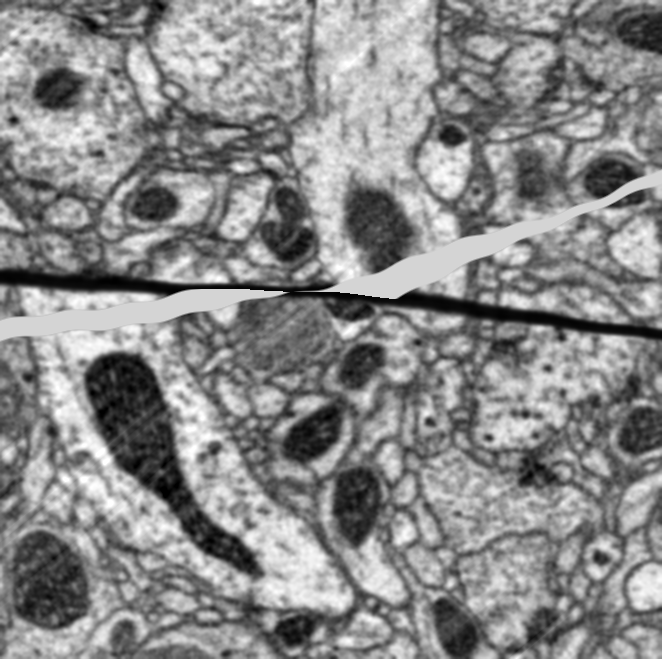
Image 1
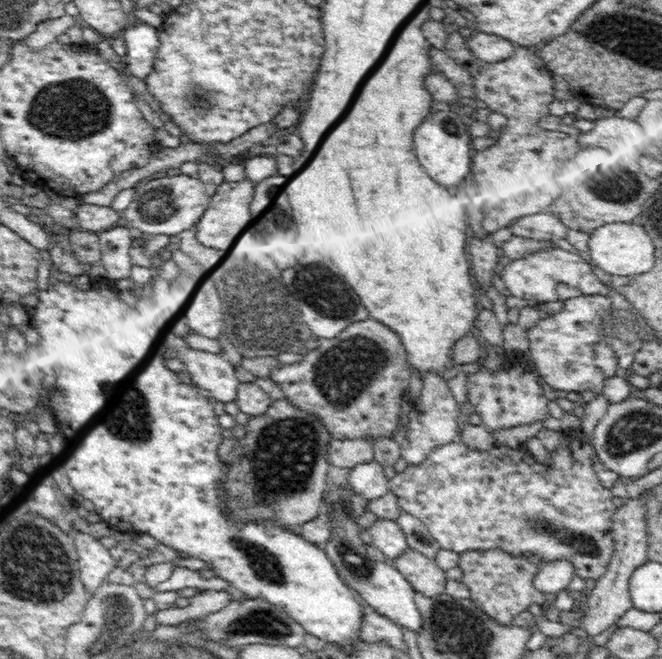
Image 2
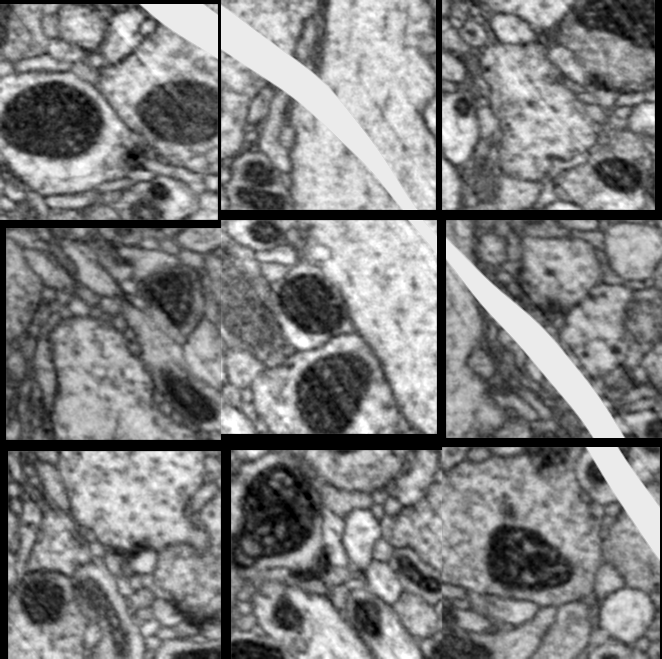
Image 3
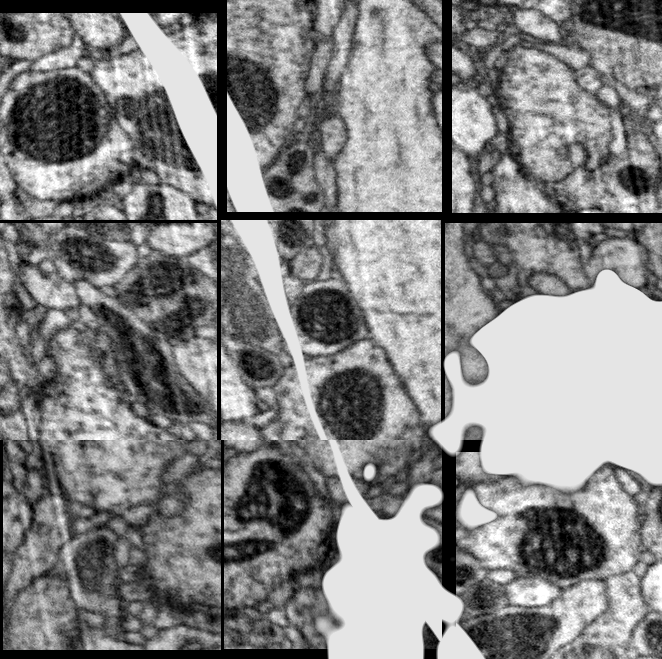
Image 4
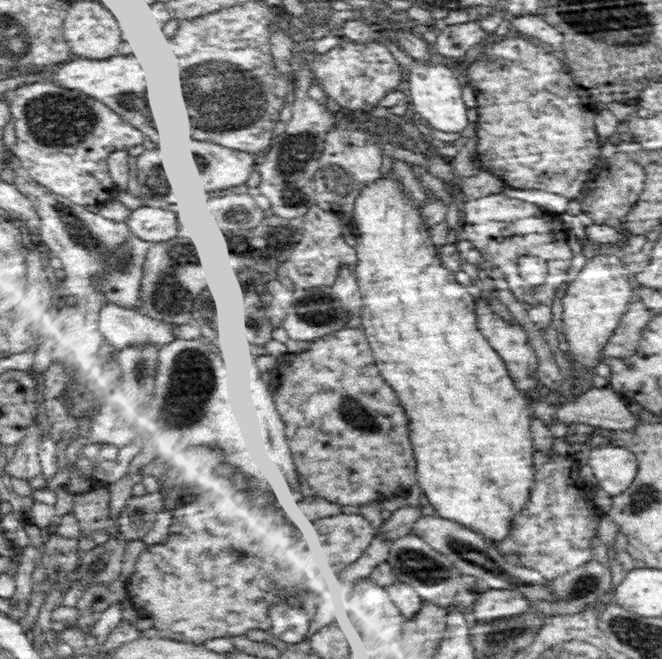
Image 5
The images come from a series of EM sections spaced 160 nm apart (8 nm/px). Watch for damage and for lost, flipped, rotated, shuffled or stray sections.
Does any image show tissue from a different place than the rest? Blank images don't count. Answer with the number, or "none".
none

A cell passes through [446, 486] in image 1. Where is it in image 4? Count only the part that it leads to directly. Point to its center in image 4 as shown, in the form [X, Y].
[557, 514]

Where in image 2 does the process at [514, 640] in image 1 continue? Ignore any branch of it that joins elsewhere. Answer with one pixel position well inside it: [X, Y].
[501, 584]

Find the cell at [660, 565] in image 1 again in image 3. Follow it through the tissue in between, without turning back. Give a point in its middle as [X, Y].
[625, 615]

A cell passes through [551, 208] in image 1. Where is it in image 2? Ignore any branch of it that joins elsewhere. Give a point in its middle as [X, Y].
[526, 156]

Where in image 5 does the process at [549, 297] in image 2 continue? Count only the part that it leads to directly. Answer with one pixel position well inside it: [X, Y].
[504, 229]

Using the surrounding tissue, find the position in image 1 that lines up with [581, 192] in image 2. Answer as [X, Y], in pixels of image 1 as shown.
[586, 196]

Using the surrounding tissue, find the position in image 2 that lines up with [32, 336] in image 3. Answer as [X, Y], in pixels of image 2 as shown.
[39, 333]

